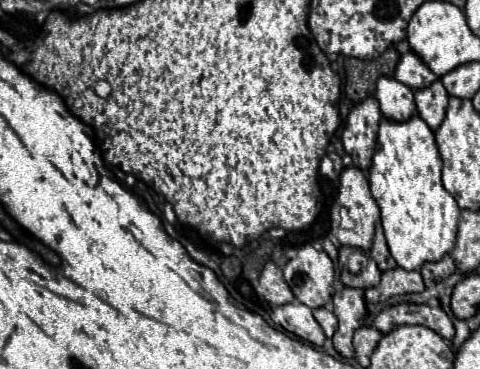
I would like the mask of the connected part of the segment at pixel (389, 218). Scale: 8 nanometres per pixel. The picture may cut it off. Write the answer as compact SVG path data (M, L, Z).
M413 114L405 122L383 118L369 168L371 196L381 210L381 224L395 262L405 270L419 270L425 262L441 260L455 246L459 206L441 184L441 158L433 130Z

